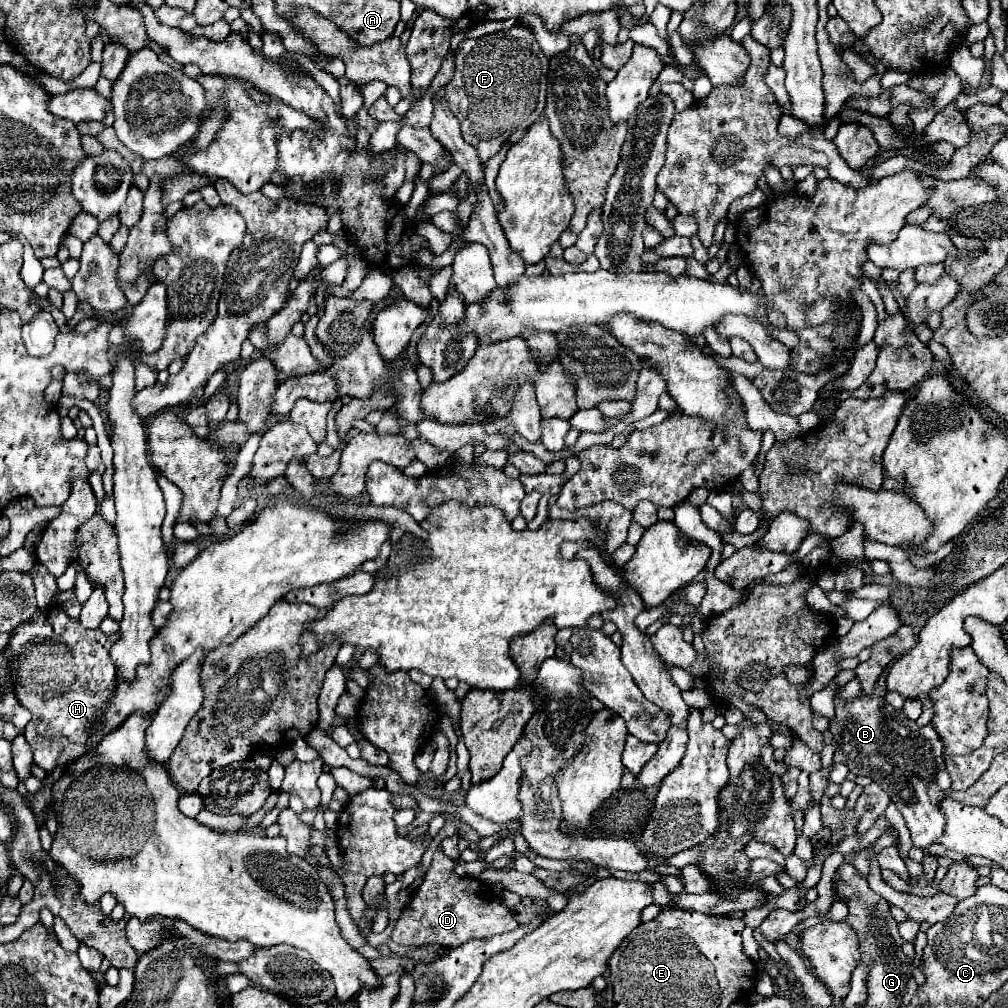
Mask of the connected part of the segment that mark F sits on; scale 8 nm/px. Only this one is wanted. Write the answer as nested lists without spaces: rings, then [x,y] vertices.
[[[512,25],[506,31],[496,31],[482,35],[478,39],[466,37],[454,55],[454,77],[440,87],[434,97],[446,99],[452,115],[460,121],[462,137],[478,151],[480,161],[488,161],[502,147],[502,141],[508,139],[516,129],[528,129],[544,111],[546,101],[546,73],[548,57],[540,49],[532,29],[528,25]]]

